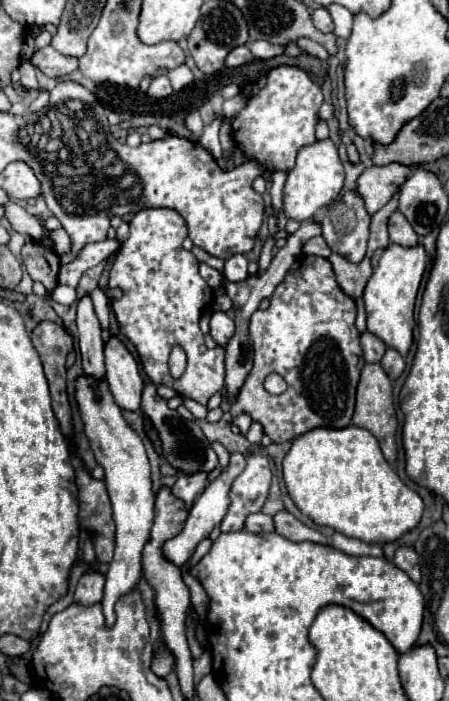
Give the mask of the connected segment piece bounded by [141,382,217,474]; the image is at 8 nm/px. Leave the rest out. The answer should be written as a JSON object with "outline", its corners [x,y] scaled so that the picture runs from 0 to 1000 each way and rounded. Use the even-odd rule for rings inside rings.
{"outline":[[[323,548],[318,553],[318,562],[314,562],[314,585],[336,596],[341,608],[350,611],[354,616],[354,625],[359,625],[359,633],[363,633],[363,650],[367,656],[394,668],[394,670],[408,670],[412,676],[430,676],[430,673],[470,673],[479,665],[483,665],[483,648],[474,645],[470,639],[470,631],[452,622],[448,611],[439,608],[434,599],[412,599],[412,596],[399,596],[394,585],[381,585],[372,579],[372,573],[350,562],[350,551],[345,548]]]}

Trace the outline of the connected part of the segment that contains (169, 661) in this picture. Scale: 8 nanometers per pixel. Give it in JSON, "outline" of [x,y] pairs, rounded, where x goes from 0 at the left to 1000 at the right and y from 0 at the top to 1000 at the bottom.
{"outline":[[[363,930],[363,933],[345,933],[345,942],[341,942],[341,959],[350,964],[372,964],[381,959],[381,950],[385,950],[385,936],[376,930]]]}

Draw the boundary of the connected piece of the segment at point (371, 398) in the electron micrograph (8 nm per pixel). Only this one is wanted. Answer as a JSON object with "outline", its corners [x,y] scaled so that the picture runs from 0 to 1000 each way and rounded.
{"outline":[[[844,516],[813,519],[804,528],[804,542],[795,551],[795,573],[791,573],[791,591],[786,602],[800,611],[813,611],[840,622],[849,642],[857,648],[862,659],[875,659],[884,653],[884,633],[880,633],[880,613],[884,613],[884,593],[880,593],[880,579],[875,579],[875,551]]]}

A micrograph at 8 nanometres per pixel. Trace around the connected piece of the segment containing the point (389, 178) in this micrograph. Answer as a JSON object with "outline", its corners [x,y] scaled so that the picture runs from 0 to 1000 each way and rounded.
{"outline":[[[857,234],[817,240],[795,257],[795,271],[813,285],[817,302],[835,305],[844,297],[853,297],[902,262],[915,245],[920,237],[906,234]]]}

